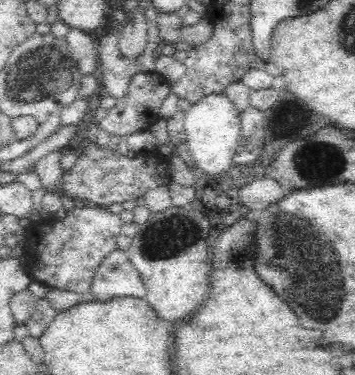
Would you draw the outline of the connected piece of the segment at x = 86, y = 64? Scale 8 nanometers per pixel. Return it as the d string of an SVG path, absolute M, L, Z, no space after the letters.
M71 29L63 40L66 42L66 48L69 49L69 56L78 74L82 77L96 74L98 57L93 36Z

